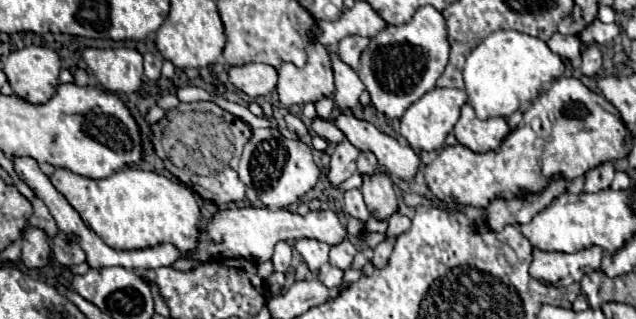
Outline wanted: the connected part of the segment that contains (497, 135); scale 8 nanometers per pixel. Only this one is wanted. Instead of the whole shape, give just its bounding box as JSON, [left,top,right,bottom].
[453,104,509,152]

